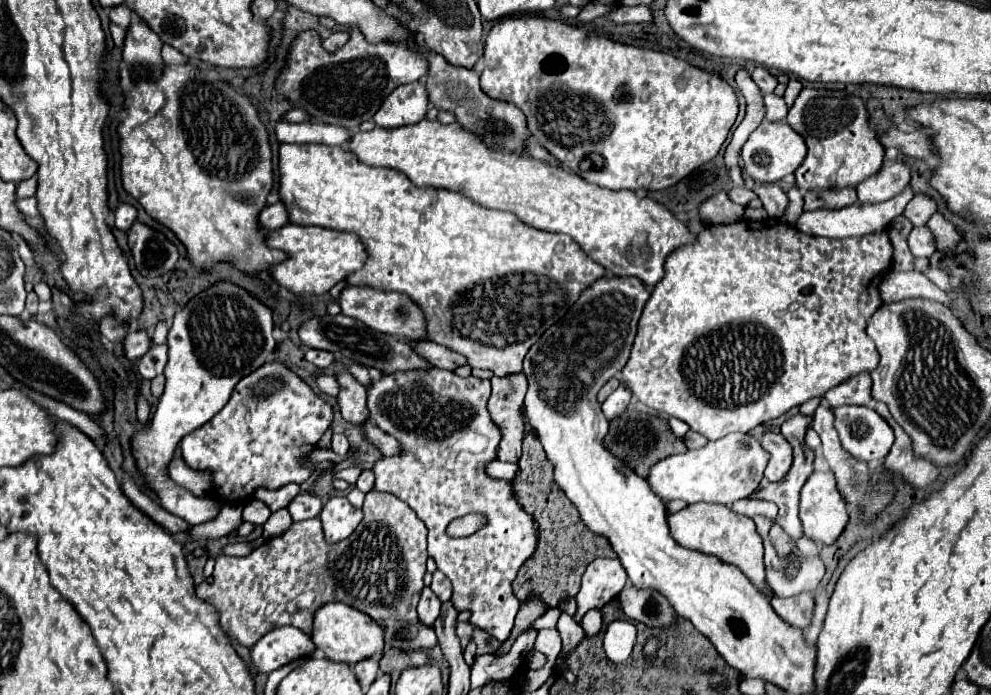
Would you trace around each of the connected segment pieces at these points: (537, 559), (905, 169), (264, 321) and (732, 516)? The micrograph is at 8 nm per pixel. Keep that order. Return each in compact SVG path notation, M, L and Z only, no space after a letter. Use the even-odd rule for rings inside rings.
M529 431L523 437L523 453L517 461L519 475L511 481L517 503L535 517L539 527L539 547L535 555L519 569L519 575L513 581L513 593L523 603L525 599L541 599L549 609L559 607L563 599L575 597L579 591L579 583L589 561L597 557L617 559L611 543L603 535L591 533L577 511L577 507L565 497L563 489L553 479L553 465L549 463L535 431Z
M893 159L885 161L883 167L861 181L855 189L859 195L859 203L881 203L905 189L905 185L911 179L911 169L907 163Z
M217 283L209 287L175 313L167 335L169 361L165 365L165 391L149 425L133 433L131 453L139 473L147 487L155 491L161 507L179 515L189 525L213 521L221 511L221 503L213 497L195 497L189 489L179 487L169 477L167 465L173 459L177 443L187 433L207 423L229 401L237 381L259 369L267 361L267 355L275 351L271 331L271 311L233 283Z
M695 503L695 505L689 505L689 507L677 511L677 513L671 513L667 517L667 525L669 525L671 537L679 545L683 545L687 549L697 549L707 555L715 555L721 561L739 567L761 593L771 597L769 589L765 587L763 541L755 529L753 519L735 513L731 507L713 505L713 503Z

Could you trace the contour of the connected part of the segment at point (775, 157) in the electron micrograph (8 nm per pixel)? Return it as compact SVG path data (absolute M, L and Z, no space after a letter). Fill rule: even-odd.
M763 119L763 123L749 135L749 139L743 145L745 171L757 183L775 183L783 179L803 163L805 155L807 155L807 147L803 137L795 133L785 121L769 123L767 119Z

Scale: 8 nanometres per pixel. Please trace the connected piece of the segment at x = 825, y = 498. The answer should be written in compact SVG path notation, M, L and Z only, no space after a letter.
M813 471L809 475L809 479L805 481L803 489L801 489L801 507L799 507L799 519L803 523L803 533L821 543L821 545L831 545L839 535L841 531L845 529L847 525L847 505L843 501L843 497L839 495L837 491L837 485L835 485L835 475L831 475L831 471Z

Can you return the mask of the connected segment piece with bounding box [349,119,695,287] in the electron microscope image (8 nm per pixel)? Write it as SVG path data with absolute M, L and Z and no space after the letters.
M423 119L415 125L405 125L397 129L381 129L375 127L367 133L353 133L349 141L349 151L353 151L359 161L367 165L377 167L391 167L401 173L405 173L415 185L429 185L437 189L453 189L469 197L471 201L489 207L489 209L501 209L515 213L523 223L551 233L567 233L573 237L593 261L601 263L609 275L613 277L637 277L647 287L655 287L663 277L663 263L671 251L677 247L691 243L695 235L681 223L665 205L649 199L649 197L637 197L633 191L611 191L603 189L599 185L587 183L585 179L577 177L575 173L565 171L559 165L551 165L539 159L533 159L529 155L517 155L517 153L501 153L493 151L485 145L485 141L459 127L459 123L443 125L439 121Z

